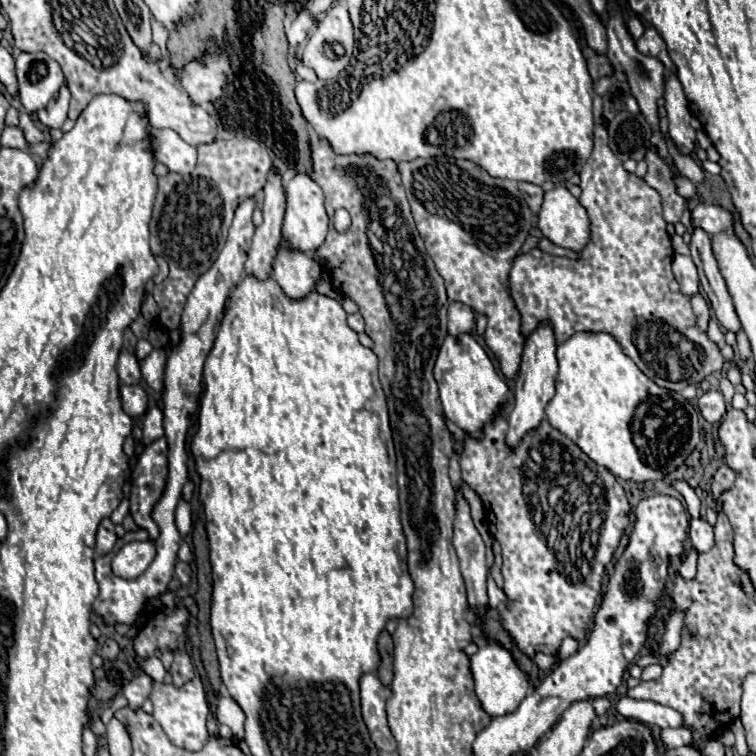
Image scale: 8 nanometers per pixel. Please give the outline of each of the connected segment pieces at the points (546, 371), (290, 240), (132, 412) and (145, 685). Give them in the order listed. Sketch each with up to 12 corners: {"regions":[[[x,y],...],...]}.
{"regions":[[[555,338],[525,342],[505,442],[515,450],[555,396]],[[295,174],[283,188],[283,242],[311,256],[329,218],[319,184]],[[139,384],[119,386],[123,410],[133,418],[147,410]],[[137,674],[123,696],[129,706],[139,710],[151,694],[151,678]]]}

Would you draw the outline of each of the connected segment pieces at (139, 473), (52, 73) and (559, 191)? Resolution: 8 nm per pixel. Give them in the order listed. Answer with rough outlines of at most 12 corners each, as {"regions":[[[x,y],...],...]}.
{"regions":[[[167,440],[143,450],[131,474],[131,516],[149,532],[167,478]],[[45,52],[17,56],[19,100],[47,106],[63,70]],[[567,188],[545,192],[539,230],[581,252],[591,220]]]}

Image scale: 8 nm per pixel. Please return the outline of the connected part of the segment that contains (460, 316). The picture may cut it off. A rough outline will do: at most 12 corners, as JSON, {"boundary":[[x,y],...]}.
{"boundary":[[459,302],[449,304],[449,334],[469,332],[475,312]]}

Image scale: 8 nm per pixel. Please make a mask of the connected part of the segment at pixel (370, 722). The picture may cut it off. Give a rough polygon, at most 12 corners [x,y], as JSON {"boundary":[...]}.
{"boundary":[[361,676],[363,720],[375,746],[397,750],[387,726],[391,688]]}

